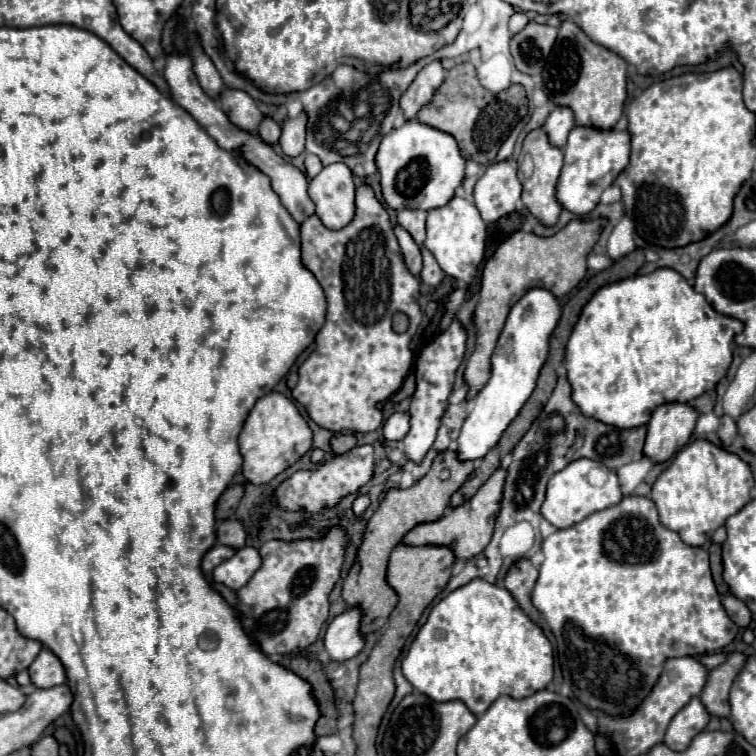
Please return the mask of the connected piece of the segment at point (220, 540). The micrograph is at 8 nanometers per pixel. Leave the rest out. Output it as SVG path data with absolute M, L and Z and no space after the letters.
M239 520L219 522L215 528L215 536L217 536L217 544L229 546L233 550L239 550L245 546L245 530Z

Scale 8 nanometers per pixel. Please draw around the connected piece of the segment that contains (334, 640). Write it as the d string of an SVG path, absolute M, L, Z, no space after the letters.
M351 608L345 614L339 614L327 628L323 636L323 646L333 662L345 662L363 648L363 636L359 632L361 610Z

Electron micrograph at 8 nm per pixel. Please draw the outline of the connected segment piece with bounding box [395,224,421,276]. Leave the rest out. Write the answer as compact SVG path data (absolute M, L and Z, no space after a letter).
M399 224L395 226L395 236L399 240L399 246L401 246L401 252L403 252L403 258L405 258L405 266L415 274L419 276L421 272L421 248L419 244L411 238L411 234L401 228Z

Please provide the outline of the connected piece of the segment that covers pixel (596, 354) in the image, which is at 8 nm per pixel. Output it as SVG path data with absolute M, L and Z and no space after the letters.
M659 268L651 274L643 274L643 276L633 276L633 278L625 278L613 284L607 284L603 288L599 288L595 292L595 296L583 306L579 320L573 326L573 336L567 342L567 354L565 354L565 368L567 368L567 380L571 384L571 398L573 402L581 408L581 412L585 412L585 416L593 416L595 420L601 420L603 424L615 426L615 428L637 428L641 424L647 424L651 418L651 412L665 404L665 402L691 402L697 396L701 396L703 392L711 390L717 386L717 382L725 376L725 372L729 370L731 364L731 356L733 356L733 338L737 334L741 334L743 324L735 318L729 316L721 316L719 312L715 312L709 302L705 300L705 296L701 296L699 292L693 290L693 286L675 270L671 268Z

